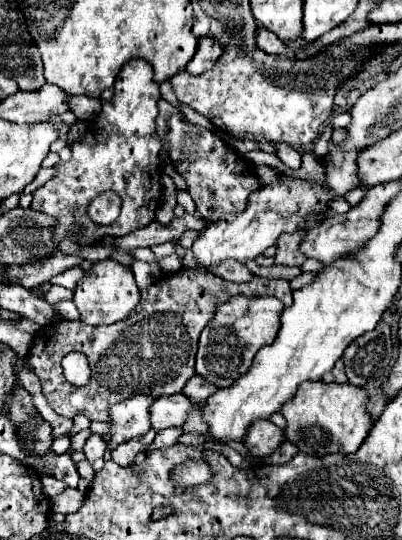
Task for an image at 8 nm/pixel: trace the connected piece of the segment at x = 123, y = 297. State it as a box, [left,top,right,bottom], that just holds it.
[72,259,140,325]

